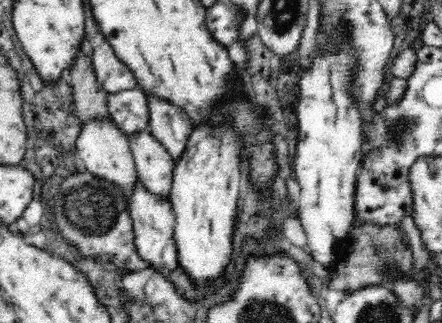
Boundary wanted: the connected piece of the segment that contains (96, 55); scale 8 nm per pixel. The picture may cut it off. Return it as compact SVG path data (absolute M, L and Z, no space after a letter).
M107 40L93 50L91 59L97 81L108 94L137 88L133 72L120 62Z

